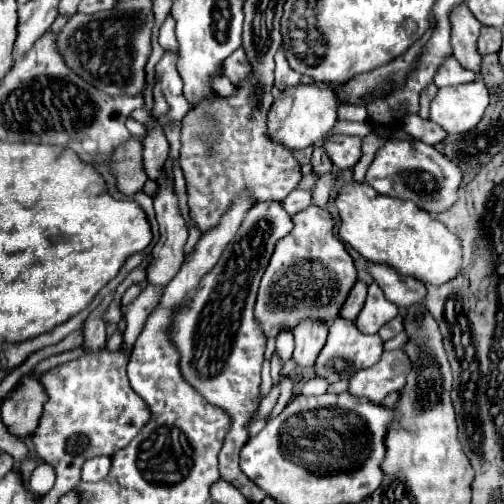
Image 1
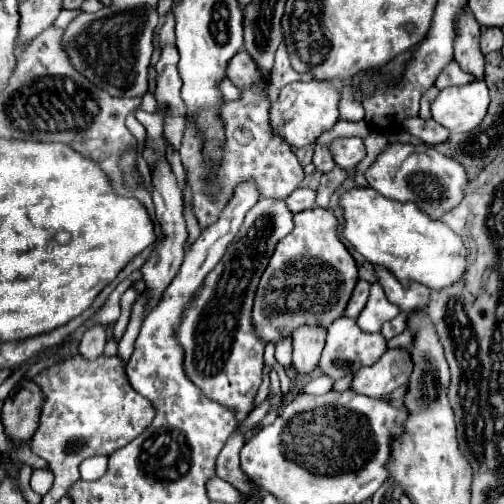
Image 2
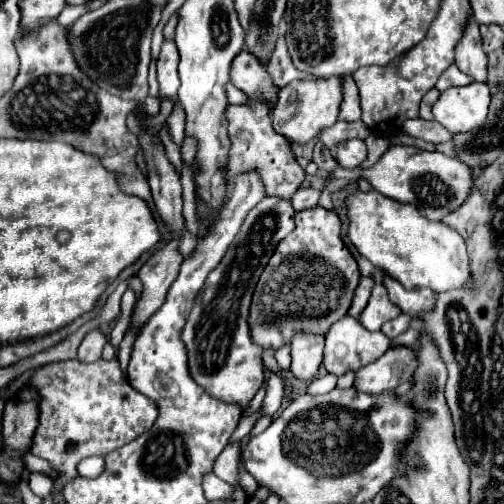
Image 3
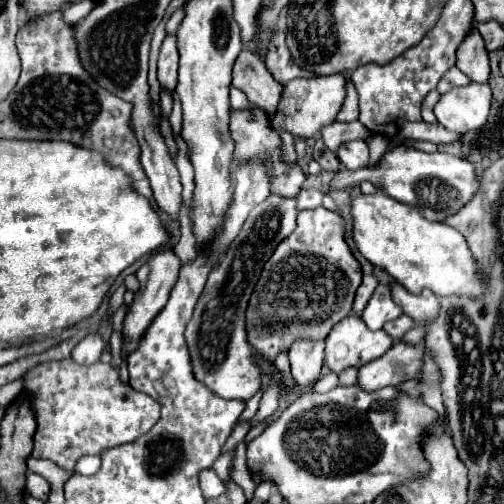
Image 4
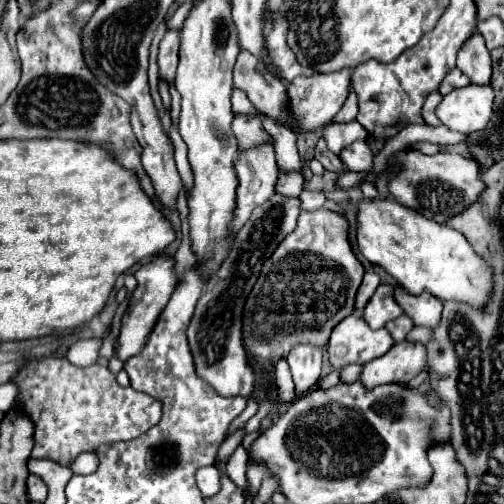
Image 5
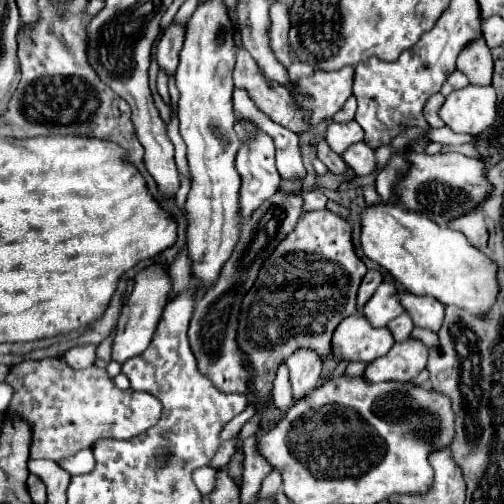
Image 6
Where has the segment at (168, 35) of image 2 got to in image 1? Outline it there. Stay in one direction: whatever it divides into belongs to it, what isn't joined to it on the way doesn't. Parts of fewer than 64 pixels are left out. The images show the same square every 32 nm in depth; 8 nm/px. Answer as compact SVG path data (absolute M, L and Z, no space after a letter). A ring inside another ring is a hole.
M168 16L166 22L162 24L160 32L158 32L158 42L160 46L166 50L166 52L174 52L176 56L180 56L180 50L178 50L178 40L174 36L174 20Z

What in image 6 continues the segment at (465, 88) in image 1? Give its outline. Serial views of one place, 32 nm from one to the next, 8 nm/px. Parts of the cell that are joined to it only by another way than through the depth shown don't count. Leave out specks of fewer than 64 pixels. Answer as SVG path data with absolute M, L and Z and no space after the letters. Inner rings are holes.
M466 86L446 96L440 118L454 132L480 134L496 118L496 92L492 86Z

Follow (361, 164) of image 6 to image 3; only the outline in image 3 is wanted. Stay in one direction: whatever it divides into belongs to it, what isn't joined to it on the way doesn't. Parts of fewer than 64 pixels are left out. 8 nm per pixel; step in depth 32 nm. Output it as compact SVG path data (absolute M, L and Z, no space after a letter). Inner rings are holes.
M352 138L352 140L342 140L336 144L334 148L334 158L342 168L354 170L358 168L364 158L366 158L366 144L360 138Z

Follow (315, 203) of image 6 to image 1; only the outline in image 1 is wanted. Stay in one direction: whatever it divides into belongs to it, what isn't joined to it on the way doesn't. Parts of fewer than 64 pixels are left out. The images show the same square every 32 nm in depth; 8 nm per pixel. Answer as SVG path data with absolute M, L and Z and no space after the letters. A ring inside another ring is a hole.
M294 190L294 192L290 192L290 194L282 200L282 208L284 208L290 216L294 216L294 214L300 212L300 210L306 210L308 206L312 206L312 196L310 196L308 190Z

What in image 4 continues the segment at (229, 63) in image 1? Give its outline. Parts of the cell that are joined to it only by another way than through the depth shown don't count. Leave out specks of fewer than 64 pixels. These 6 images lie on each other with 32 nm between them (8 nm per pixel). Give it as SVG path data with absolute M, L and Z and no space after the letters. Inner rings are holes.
M242 48L236 58L232 68L232 86L240 88L254 106L264 108L268 114L276 112L282 86L266 70L264 60L254 52L248 52L248 48Z

